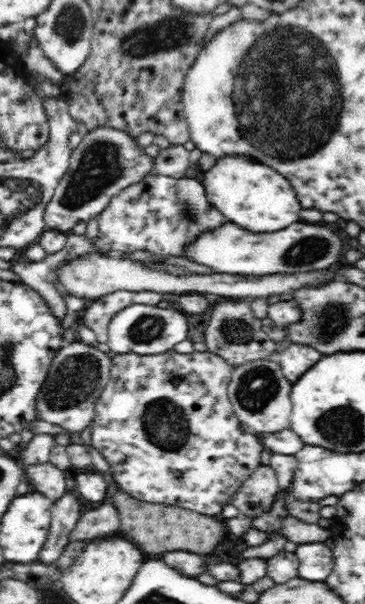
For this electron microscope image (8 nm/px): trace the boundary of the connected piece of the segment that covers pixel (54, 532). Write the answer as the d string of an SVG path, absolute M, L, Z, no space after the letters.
M67 479L69 493L57 498L52 505L51 535L47 537L44 548L41 549L39 560L55 562L63 553L66 545L71 543L71 533L81 517L81 507L73 499L73 479Z

